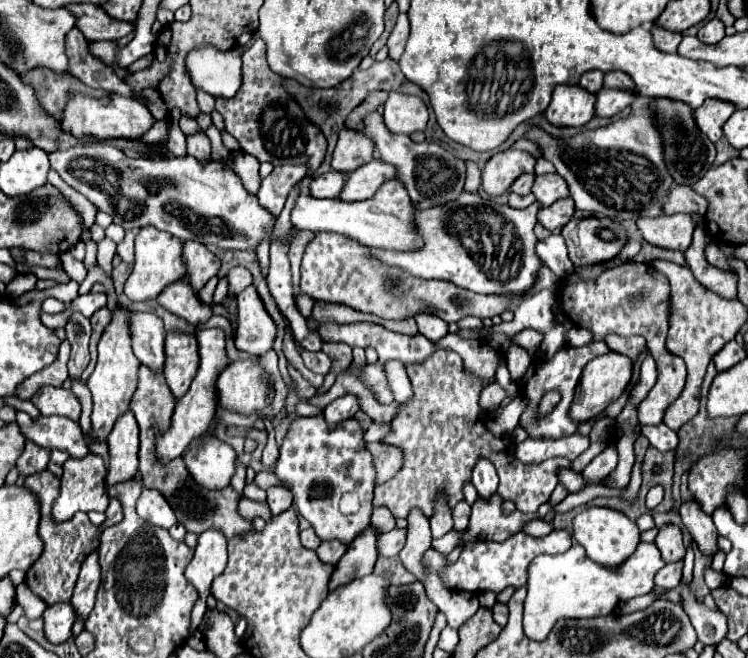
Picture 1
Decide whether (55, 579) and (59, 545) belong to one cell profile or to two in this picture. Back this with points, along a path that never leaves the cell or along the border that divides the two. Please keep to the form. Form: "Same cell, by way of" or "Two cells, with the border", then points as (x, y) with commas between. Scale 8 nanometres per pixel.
Same cell, by way of (54, 578)

